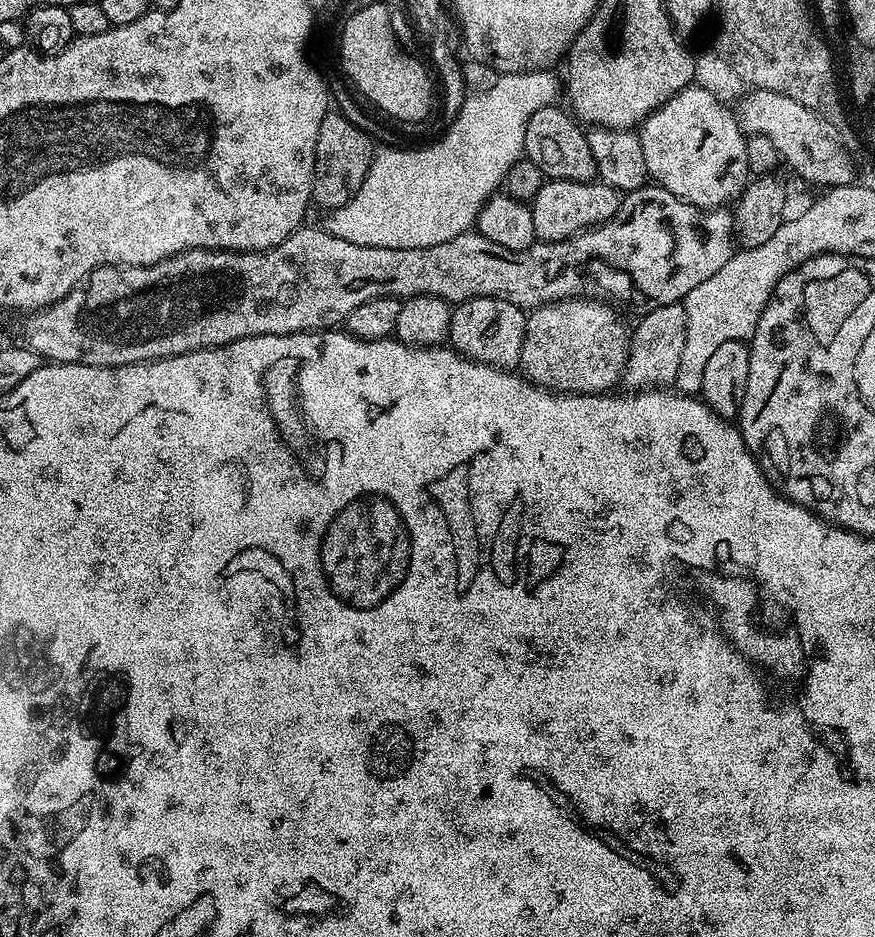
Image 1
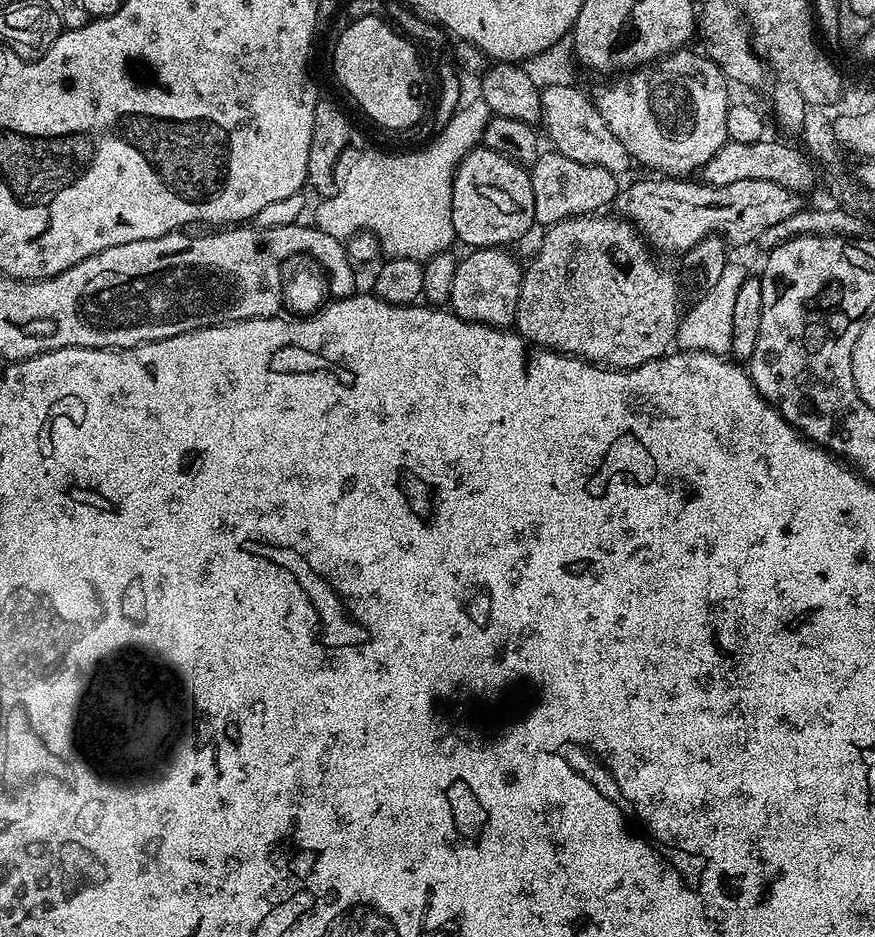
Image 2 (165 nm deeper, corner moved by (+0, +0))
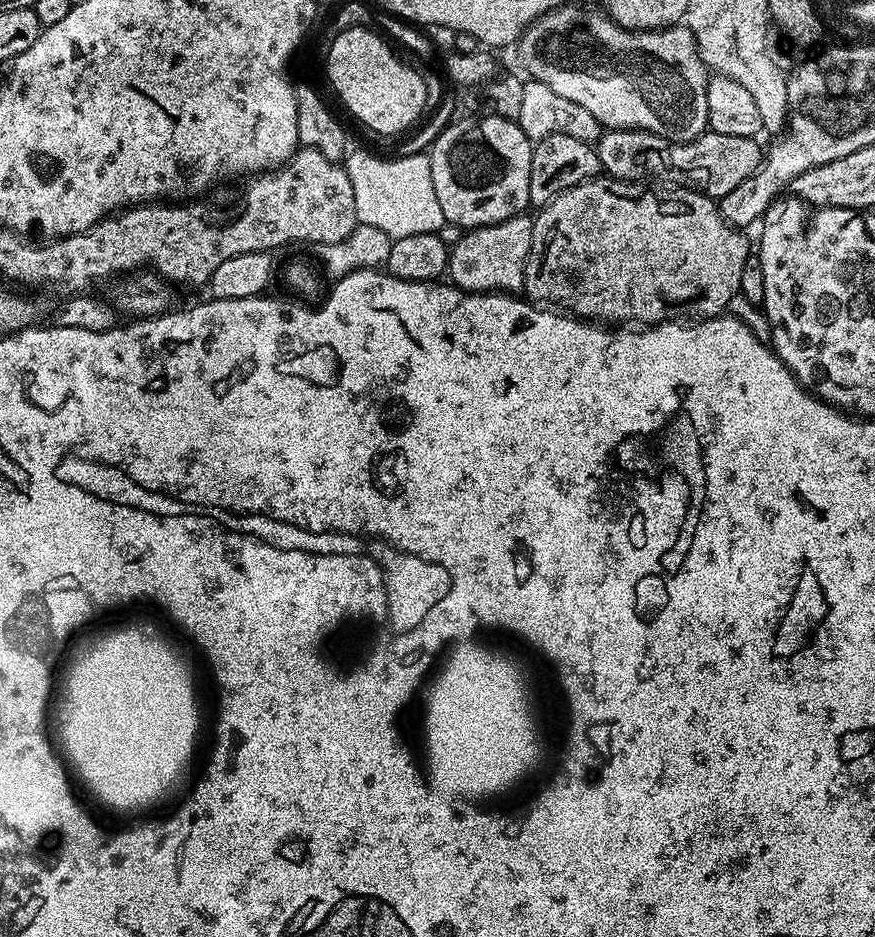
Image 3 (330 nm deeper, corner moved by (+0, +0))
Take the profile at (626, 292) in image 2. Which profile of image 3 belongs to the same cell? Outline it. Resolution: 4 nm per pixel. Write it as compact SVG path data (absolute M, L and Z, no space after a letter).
M611 178L587 180L562 194L558 194L551 202L535 213L532 222L532 241L530 254L526 262L523 295L529 301L539 302L544 306L555 306L565 313L589 322L603 322L608 326L624 326L627 320L637 320L637 325L651 326L665 322L676 322L681 318L689 321L706 320L709 316L718 316L729 311L732 299L737 296L742 282L742 270L750 258L748 240L743 231L727 224L722 218L717 201L711 196L703 196L691 188L669 187L669 192L655 192L652 188L644 188L643 183Z

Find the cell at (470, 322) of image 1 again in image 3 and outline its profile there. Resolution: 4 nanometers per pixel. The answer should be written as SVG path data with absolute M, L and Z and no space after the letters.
M521 214L506 218L494 226L482 226L465 231L464 236L450 248L447 279L464 292L502 292L516 294L524 287L526 262L530 254L533 217Z

